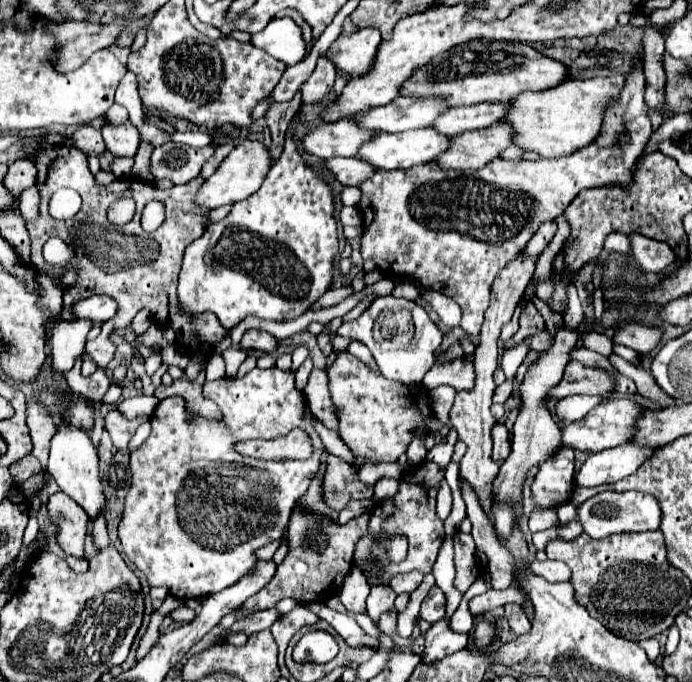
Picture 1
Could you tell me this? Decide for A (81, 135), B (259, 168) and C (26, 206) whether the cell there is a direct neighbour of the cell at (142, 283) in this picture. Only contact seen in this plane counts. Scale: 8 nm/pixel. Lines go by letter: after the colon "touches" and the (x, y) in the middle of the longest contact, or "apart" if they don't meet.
A: touches (80, 150)
B: touches (193, 198)
C: touches (38, 203)

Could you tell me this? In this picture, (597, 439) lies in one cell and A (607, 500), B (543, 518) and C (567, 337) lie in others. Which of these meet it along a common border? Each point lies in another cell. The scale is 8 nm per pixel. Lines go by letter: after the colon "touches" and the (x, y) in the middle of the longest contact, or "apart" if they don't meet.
A: apart
B: apart
C: touches (558, 440)

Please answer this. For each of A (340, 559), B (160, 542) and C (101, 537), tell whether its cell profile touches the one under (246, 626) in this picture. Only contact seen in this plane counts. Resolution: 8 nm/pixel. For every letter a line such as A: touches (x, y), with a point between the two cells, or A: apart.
A: touches (256, 612)
B: apart
C: apart

